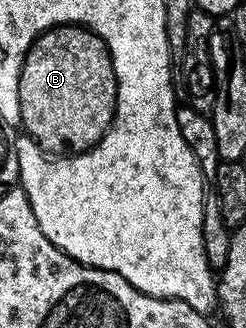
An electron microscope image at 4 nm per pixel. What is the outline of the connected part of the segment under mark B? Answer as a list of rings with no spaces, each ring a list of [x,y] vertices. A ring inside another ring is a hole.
[[[76,23],[43,32],[25,54],[19,77],[19,113],[20,126],[29,134],[26,136],[50,156],[80,155],[94,147],[108,133],[117,114],[117,78],[105,42],[88,27],[79,27]]]

